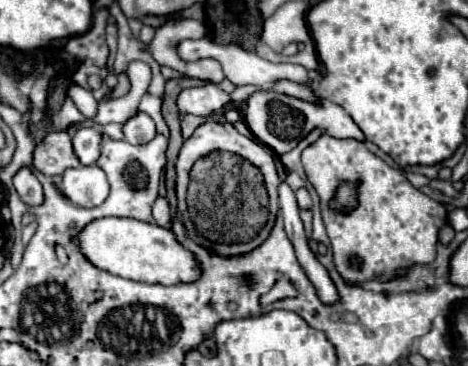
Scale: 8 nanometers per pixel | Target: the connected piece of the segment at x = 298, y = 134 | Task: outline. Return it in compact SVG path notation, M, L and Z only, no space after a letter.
M260 91L248 97L246 109L244 109L244 121L248 123L250 131L256 135L256 139L264 145L268 145L276 155L284 155L292 151L314 127L320 127L322 131L330 133L338 139L356 139L366 141L362 129L352 121L352 117L340 107L326 99L322 99L320 105L312 105L306 101L300 101L296 97L288 97L276 91Z

